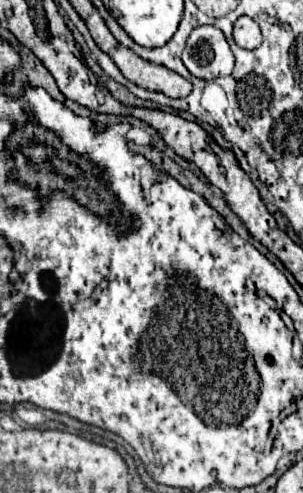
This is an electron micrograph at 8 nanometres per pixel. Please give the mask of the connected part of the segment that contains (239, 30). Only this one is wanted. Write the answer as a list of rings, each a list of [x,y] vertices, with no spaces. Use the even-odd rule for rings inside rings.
[[[240,16],[234,24],[234,40],[238,46],[242,46],[246,50],[258,48],[262,42],[262,34],[260,34],[258,24],[250,16]]]

